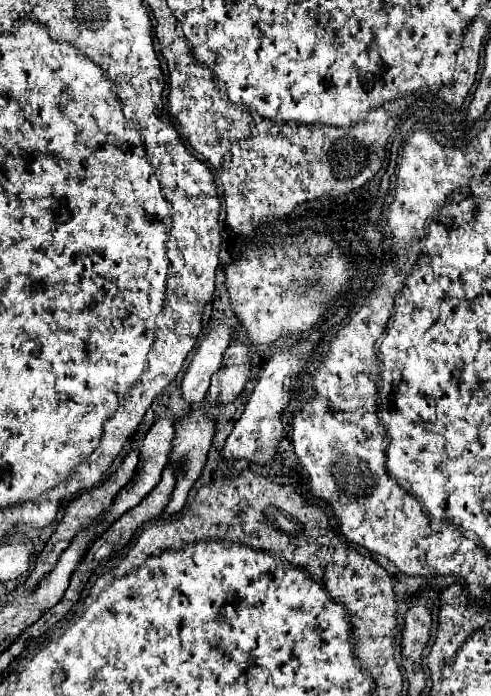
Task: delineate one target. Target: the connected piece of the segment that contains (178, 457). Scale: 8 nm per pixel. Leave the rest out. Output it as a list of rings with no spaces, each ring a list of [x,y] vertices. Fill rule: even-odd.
[[[200,412],[192,414],[192,416],[186,416],[182,420],[178,420],[174,424],[174,440],[172,440],[172,450],[170,450],[170,464],[174,466],[174,476],[176,476],[176,486],[172,490],[172,496],[170,496],[170,502],[166,504],[164,508],[164,514],[170,516],[170,514],[176,514],[184,508],[186,504],[186,496],[188,496],[188,490],[194,486],[194,482],[198,480],[204,464],[206,464],[206,454],[210,450],[210,444],[212,444],[212,436],[214,436],[214,424],[210,418],[202,416]]]

